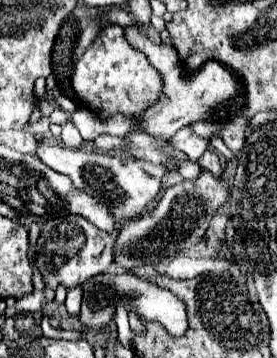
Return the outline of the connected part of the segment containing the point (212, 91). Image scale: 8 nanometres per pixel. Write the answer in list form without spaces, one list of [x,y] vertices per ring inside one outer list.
[[[126,26],[124,30],[126,30],[128,42],[148,56],[150,64],[156,66],[156,70],[162,74],[162,80],[164,80],[164,92],[162,92],[160,102],[140,116],[140,124],[150,134],[162,136],[162,138],[172,138],[184,126],[210,120],[216,110],[220,110],[230,100],[240,96],[242,86],[240,86],[236,74],[228,66],[224,66],[222,62],[208,60],[194,74],[192,72],[184,72],[184,70],[178,68],[178,56],[174,52],[174,48],[170,48],[166,44],[150,42],[148,36],[140,34],[140,30],[136,26]]]

